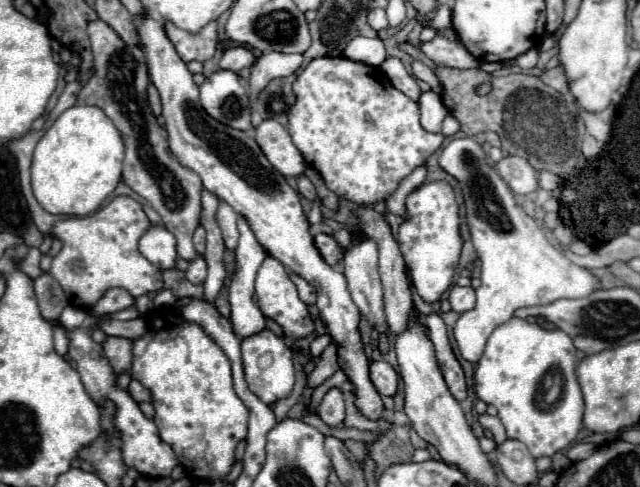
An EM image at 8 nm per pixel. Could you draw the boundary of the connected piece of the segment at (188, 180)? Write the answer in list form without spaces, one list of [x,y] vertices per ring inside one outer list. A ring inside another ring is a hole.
[[[94,20],[88,24],[88,36],[94,52],[94,74],[78,94],[78,104],[98,106],[114,122],[126,146],[122,182],[130,186],[136,194],[140,194],[162,216],[164,226],[178,240],[178,256],[192,262],[198,258],[198,252],[192,244],[192,234],[198,228],[200,218],[202,182],[196,172],[180,166],[180,162],[170,154],[166,130],[158,126],[152,110],[148,108],[148,72],[144,52],[140,46],[124,44],[124,40],[102,20]]]

